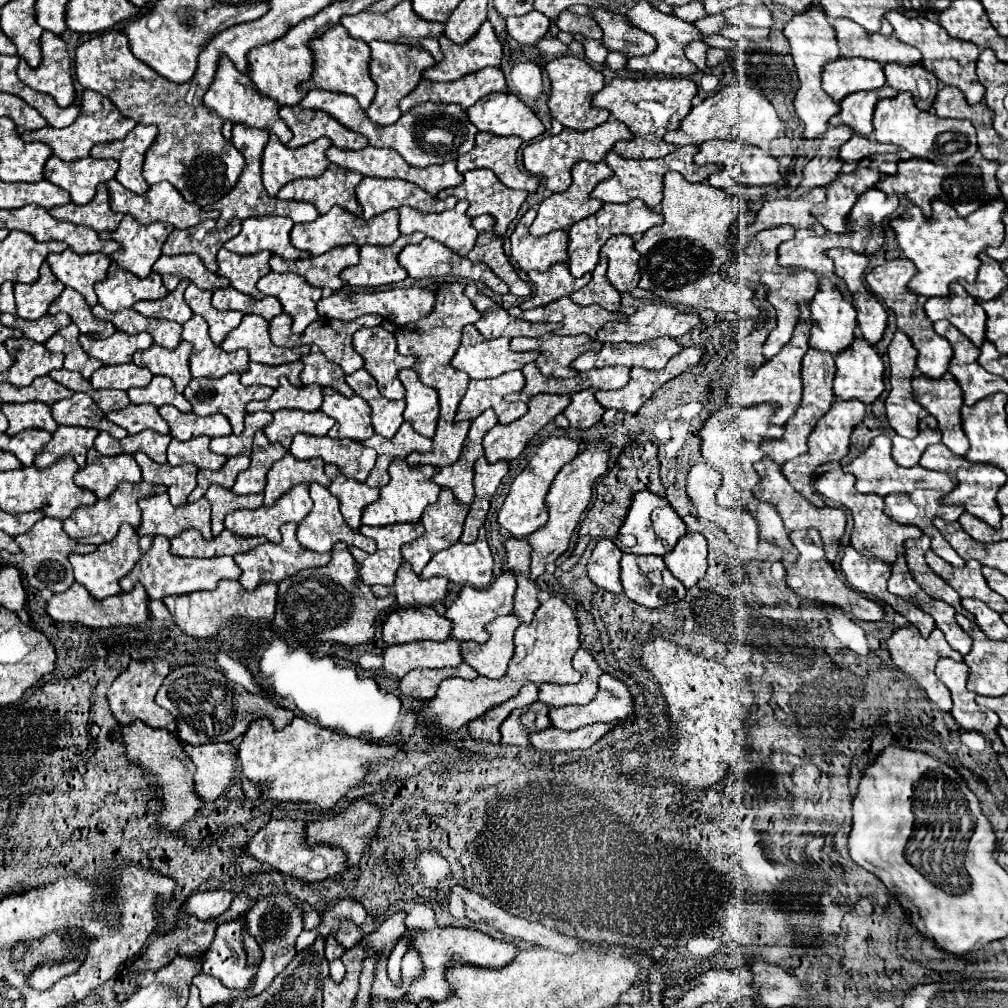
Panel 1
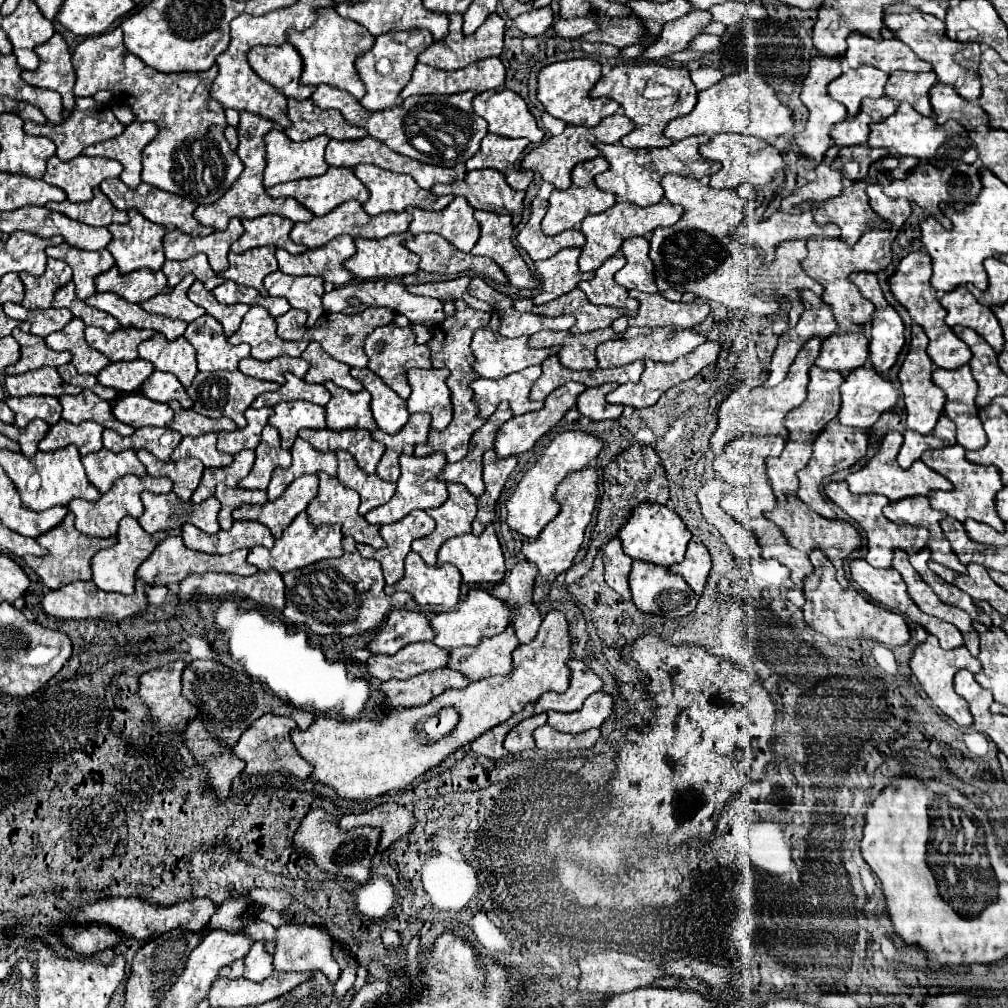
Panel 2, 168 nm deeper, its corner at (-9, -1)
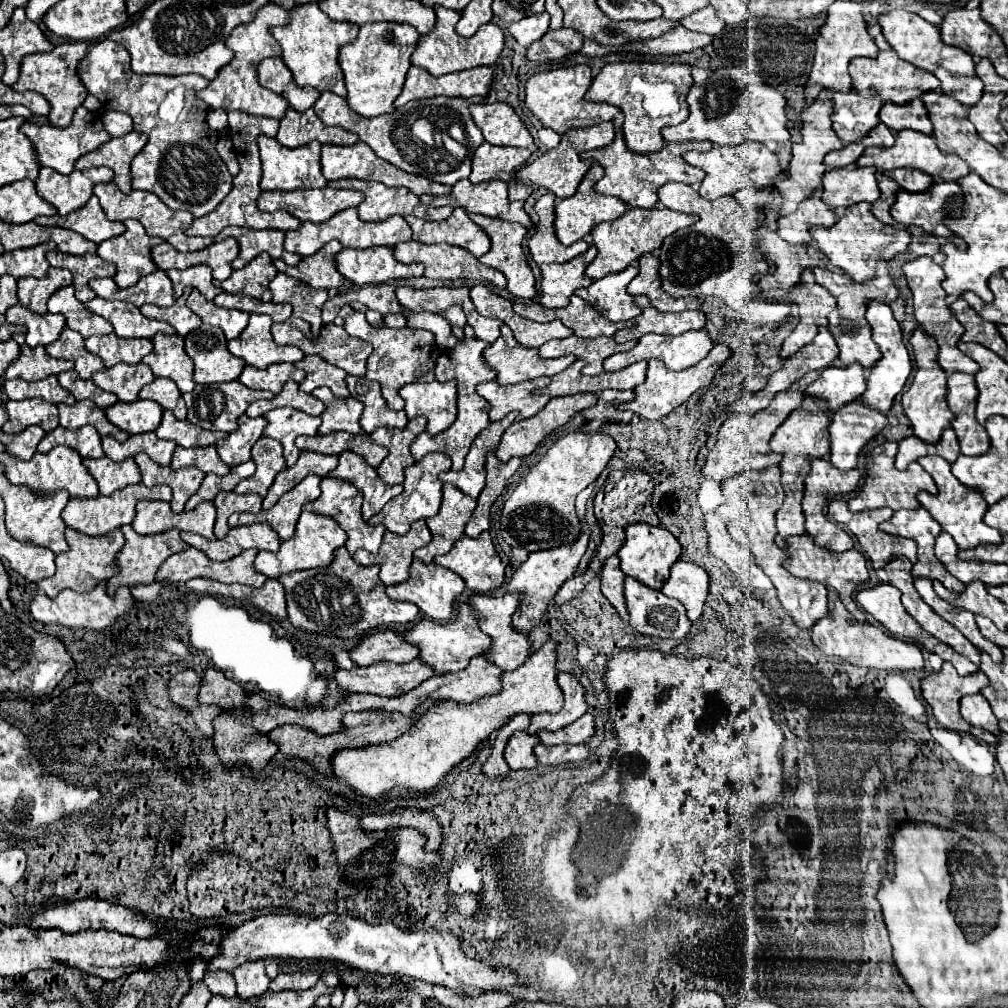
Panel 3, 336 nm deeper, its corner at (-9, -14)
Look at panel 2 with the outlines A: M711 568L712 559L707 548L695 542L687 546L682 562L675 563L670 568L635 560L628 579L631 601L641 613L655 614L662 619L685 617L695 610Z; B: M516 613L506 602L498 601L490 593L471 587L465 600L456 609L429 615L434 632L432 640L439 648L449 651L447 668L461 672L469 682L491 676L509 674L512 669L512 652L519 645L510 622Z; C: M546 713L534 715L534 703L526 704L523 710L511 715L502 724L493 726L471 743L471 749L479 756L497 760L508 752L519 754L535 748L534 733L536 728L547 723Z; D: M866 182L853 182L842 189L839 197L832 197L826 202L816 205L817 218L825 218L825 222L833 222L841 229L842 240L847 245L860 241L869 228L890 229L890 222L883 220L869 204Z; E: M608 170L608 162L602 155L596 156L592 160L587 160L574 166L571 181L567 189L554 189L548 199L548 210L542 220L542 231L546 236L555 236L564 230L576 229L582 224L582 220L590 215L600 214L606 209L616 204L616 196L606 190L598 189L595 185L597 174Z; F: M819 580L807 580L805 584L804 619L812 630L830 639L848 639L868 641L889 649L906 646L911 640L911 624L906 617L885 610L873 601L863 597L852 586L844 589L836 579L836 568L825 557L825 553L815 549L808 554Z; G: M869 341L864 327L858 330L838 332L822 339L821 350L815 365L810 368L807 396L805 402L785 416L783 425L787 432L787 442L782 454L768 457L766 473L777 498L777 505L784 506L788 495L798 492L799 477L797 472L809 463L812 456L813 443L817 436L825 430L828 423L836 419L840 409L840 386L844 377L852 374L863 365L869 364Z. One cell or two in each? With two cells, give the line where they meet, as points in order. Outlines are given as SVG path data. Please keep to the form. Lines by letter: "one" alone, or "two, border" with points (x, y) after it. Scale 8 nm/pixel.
A: two, border (669, 568), (670, 571), (676, 573), (681, 578), (697, 597)
B: two, border (509, 627), (495, 635), (482, 637), (475, 645), (464, 645), (449, 651)
C: two, border (533, 715), (522, 719), (506, 735), (503, 740), (503, 746), (507, 752)
D: one
E: one
F: one
G: two, border (815, 365), (822, 369), (837, 371), (843, 377)

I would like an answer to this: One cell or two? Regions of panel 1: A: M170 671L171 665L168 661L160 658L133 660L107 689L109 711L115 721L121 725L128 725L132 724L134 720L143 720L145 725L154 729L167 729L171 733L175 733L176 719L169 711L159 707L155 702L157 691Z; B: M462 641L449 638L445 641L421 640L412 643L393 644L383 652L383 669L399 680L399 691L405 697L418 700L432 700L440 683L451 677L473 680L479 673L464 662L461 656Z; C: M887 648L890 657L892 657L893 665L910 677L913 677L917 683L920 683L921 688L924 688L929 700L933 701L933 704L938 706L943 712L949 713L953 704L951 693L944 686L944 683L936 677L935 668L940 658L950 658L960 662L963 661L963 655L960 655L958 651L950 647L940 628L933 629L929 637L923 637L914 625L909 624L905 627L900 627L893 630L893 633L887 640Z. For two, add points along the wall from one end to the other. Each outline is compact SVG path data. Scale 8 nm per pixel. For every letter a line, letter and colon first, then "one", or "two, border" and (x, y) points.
A: one
B: two, border (463, 662), (456, 666), (444, 666), (437, 669), (431, 667), (413, 668), (398, 679)
C: one

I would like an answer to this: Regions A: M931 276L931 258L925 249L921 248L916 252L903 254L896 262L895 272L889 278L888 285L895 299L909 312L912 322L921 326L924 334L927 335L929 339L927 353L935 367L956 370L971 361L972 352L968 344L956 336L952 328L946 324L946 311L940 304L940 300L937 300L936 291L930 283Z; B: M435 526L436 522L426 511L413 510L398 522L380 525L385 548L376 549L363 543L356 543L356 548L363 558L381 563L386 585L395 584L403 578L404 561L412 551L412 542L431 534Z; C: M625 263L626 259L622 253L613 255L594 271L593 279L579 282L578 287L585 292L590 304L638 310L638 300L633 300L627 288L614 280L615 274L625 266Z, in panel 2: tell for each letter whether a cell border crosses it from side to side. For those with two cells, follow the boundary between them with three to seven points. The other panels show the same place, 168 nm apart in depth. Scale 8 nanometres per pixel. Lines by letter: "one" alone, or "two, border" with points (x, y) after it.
A: one
B: one
C: one

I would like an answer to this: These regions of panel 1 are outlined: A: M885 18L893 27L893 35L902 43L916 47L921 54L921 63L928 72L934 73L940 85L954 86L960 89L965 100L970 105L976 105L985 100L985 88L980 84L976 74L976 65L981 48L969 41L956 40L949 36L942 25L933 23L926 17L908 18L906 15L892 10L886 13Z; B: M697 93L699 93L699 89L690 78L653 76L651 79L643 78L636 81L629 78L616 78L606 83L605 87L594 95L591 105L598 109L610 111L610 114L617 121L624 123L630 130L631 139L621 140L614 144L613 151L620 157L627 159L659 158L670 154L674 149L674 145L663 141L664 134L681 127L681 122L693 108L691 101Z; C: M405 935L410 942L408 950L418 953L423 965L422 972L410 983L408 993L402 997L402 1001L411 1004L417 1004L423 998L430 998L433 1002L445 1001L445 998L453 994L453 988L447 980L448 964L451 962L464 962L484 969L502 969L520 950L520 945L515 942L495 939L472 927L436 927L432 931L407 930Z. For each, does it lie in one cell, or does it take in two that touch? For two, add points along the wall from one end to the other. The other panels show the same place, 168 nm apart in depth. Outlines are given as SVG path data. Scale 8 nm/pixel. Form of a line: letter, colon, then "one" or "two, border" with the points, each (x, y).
A: one
B: one
C: one

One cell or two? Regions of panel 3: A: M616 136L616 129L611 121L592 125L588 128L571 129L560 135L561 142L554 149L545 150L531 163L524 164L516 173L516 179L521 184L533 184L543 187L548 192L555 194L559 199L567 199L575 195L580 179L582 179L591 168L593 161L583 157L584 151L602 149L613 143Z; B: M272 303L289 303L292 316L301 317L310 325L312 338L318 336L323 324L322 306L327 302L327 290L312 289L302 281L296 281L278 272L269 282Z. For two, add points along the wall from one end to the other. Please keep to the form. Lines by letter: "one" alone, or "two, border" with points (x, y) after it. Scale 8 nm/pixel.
A: one
B: one

